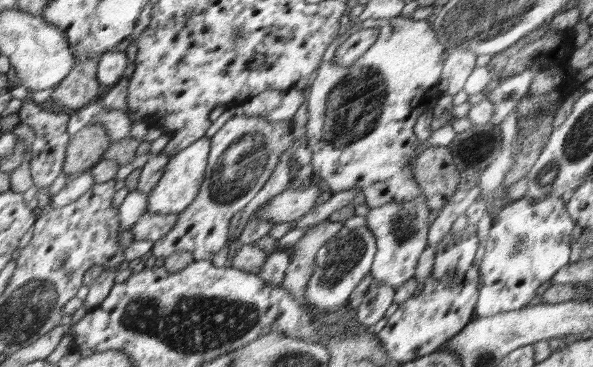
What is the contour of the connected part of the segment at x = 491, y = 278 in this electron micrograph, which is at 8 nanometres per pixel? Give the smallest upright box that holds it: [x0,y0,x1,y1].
[477,196,575,318]

